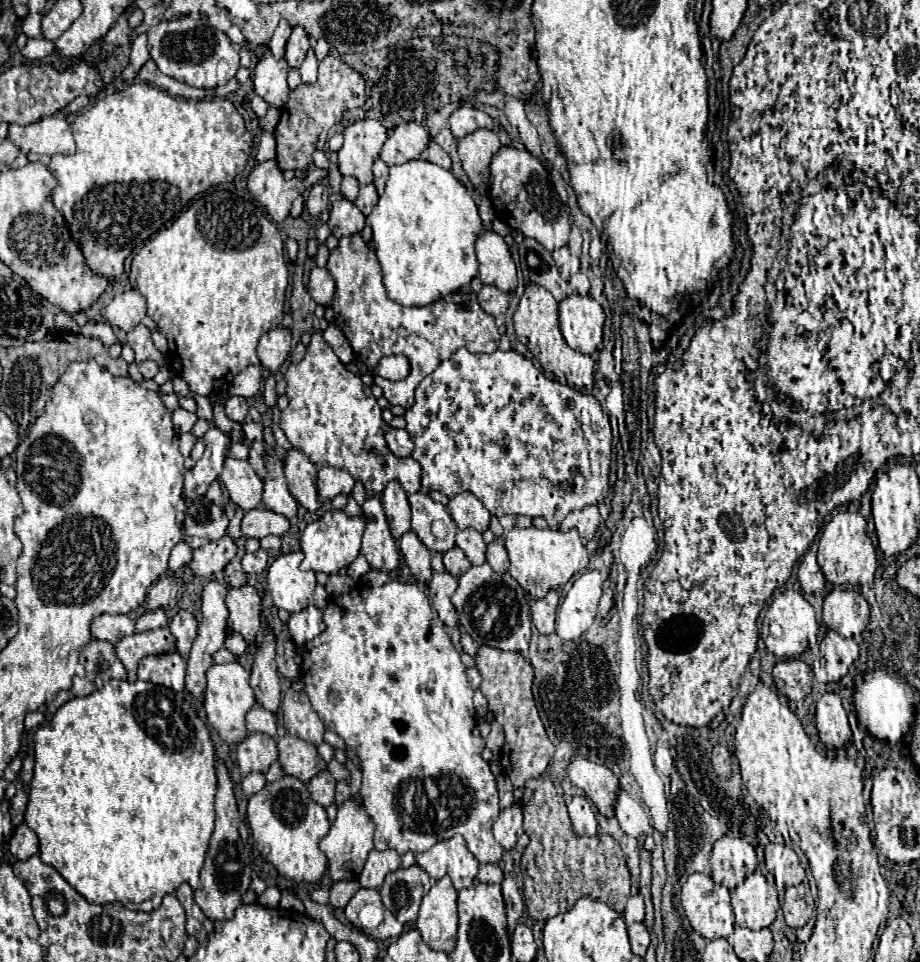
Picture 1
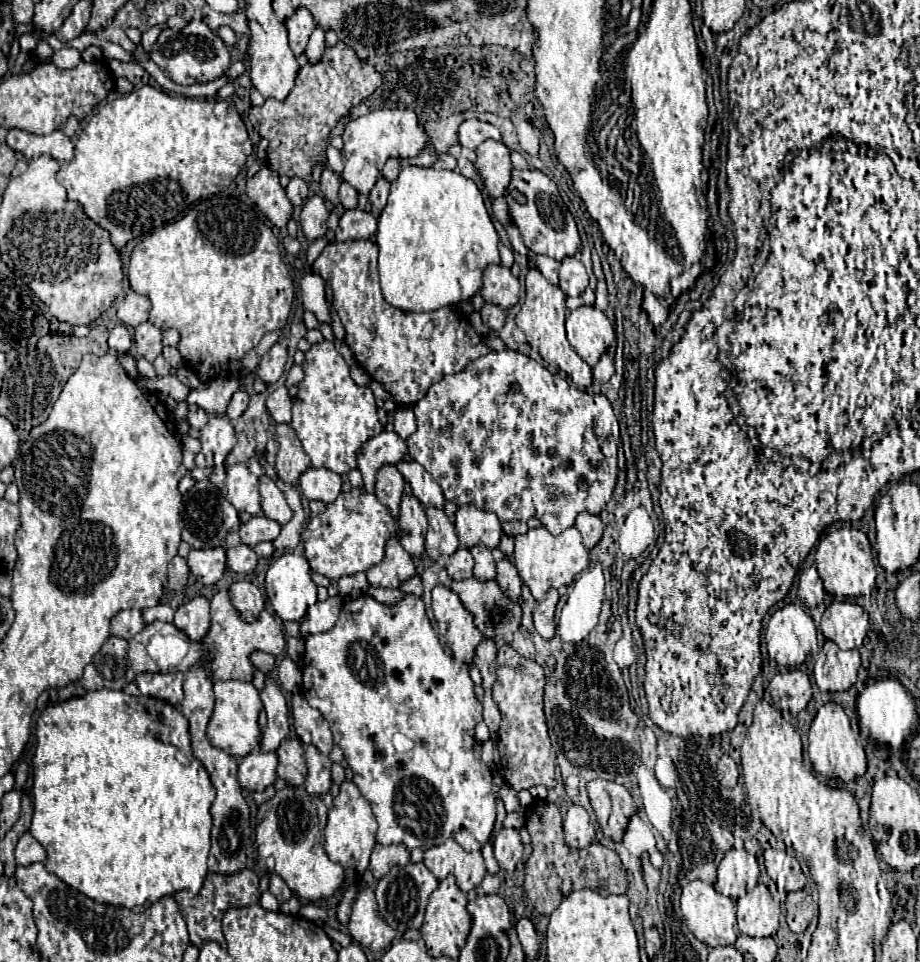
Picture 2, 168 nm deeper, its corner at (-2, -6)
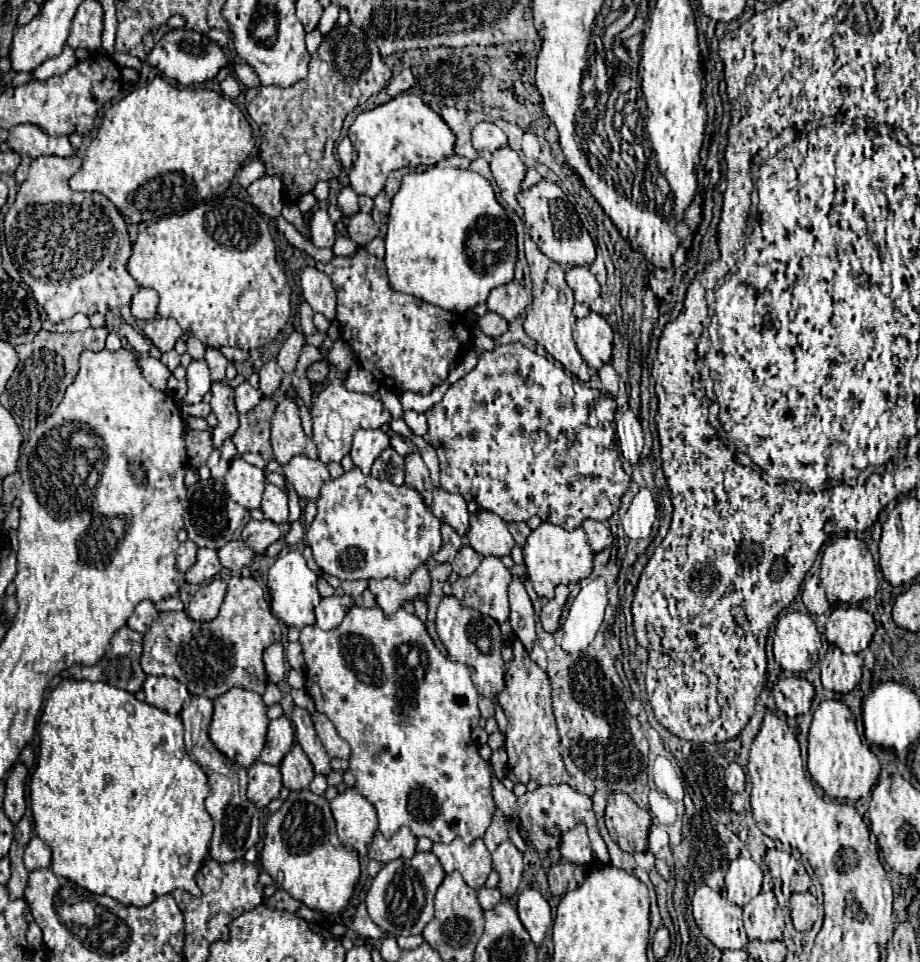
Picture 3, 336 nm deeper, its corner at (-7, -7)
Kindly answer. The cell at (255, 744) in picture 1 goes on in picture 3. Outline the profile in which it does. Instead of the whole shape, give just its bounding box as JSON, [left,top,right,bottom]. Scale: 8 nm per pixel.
[247,762,281,808]

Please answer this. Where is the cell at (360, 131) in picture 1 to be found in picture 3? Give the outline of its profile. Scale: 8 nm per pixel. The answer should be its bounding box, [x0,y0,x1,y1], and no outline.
[349,94,455,198]

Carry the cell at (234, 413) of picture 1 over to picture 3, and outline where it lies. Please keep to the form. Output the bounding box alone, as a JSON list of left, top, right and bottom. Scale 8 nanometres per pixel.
[235,380,261,414]

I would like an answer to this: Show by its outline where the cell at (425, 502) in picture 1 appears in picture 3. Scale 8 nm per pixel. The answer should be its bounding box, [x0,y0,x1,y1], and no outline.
[433,524,461,562]

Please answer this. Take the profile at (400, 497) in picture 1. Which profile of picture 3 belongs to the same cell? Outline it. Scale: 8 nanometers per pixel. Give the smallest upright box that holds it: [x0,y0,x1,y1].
[371,446,405,486]

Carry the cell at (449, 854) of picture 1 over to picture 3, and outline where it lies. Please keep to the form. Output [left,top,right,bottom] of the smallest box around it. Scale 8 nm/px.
[431,838,493,890]

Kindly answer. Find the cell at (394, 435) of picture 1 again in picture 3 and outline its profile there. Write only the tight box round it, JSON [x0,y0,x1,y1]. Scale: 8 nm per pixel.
[351,430,389,474]

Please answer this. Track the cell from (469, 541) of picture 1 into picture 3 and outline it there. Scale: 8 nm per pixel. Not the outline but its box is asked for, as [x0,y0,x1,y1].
[451,556,511,624]

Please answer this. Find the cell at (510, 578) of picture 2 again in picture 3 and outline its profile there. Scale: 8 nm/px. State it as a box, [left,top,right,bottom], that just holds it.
[509,578,537,650]

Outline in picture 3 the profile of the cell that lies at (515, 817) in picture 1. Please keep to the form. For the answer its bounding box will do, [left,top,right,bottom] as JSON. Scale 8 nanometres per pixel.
[493,840,523,898]

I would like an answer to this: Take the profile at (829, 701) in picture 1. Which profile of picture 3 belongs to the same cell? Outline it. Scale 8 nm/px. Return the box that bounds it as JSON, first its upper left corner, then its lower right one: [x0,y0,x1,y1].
[809,700,881,802]

